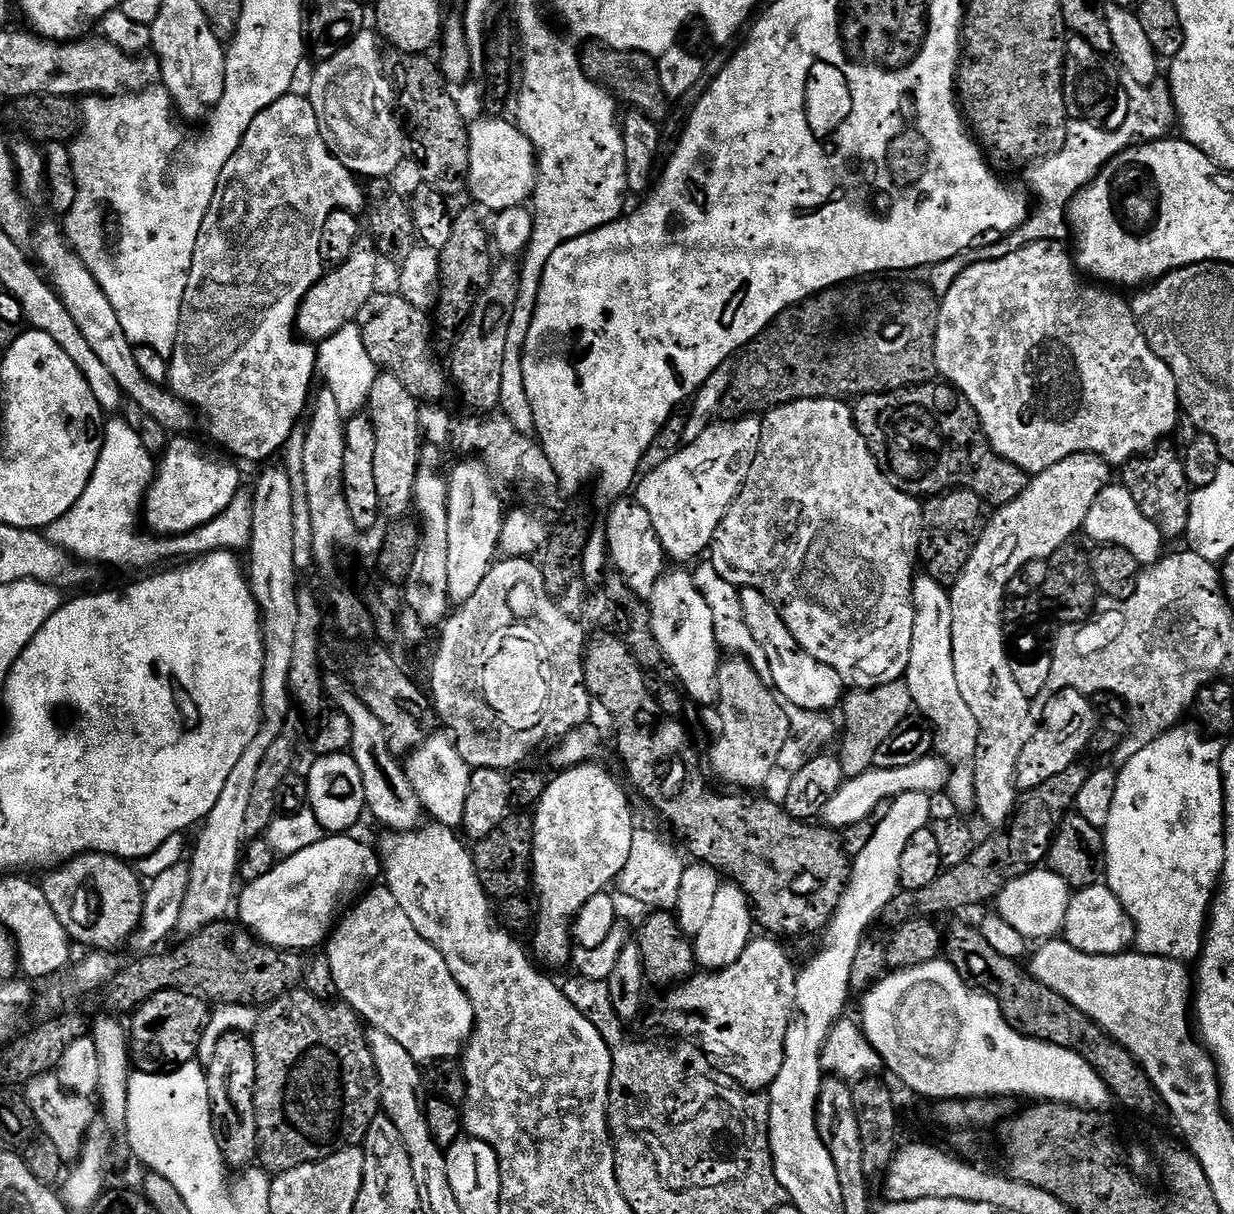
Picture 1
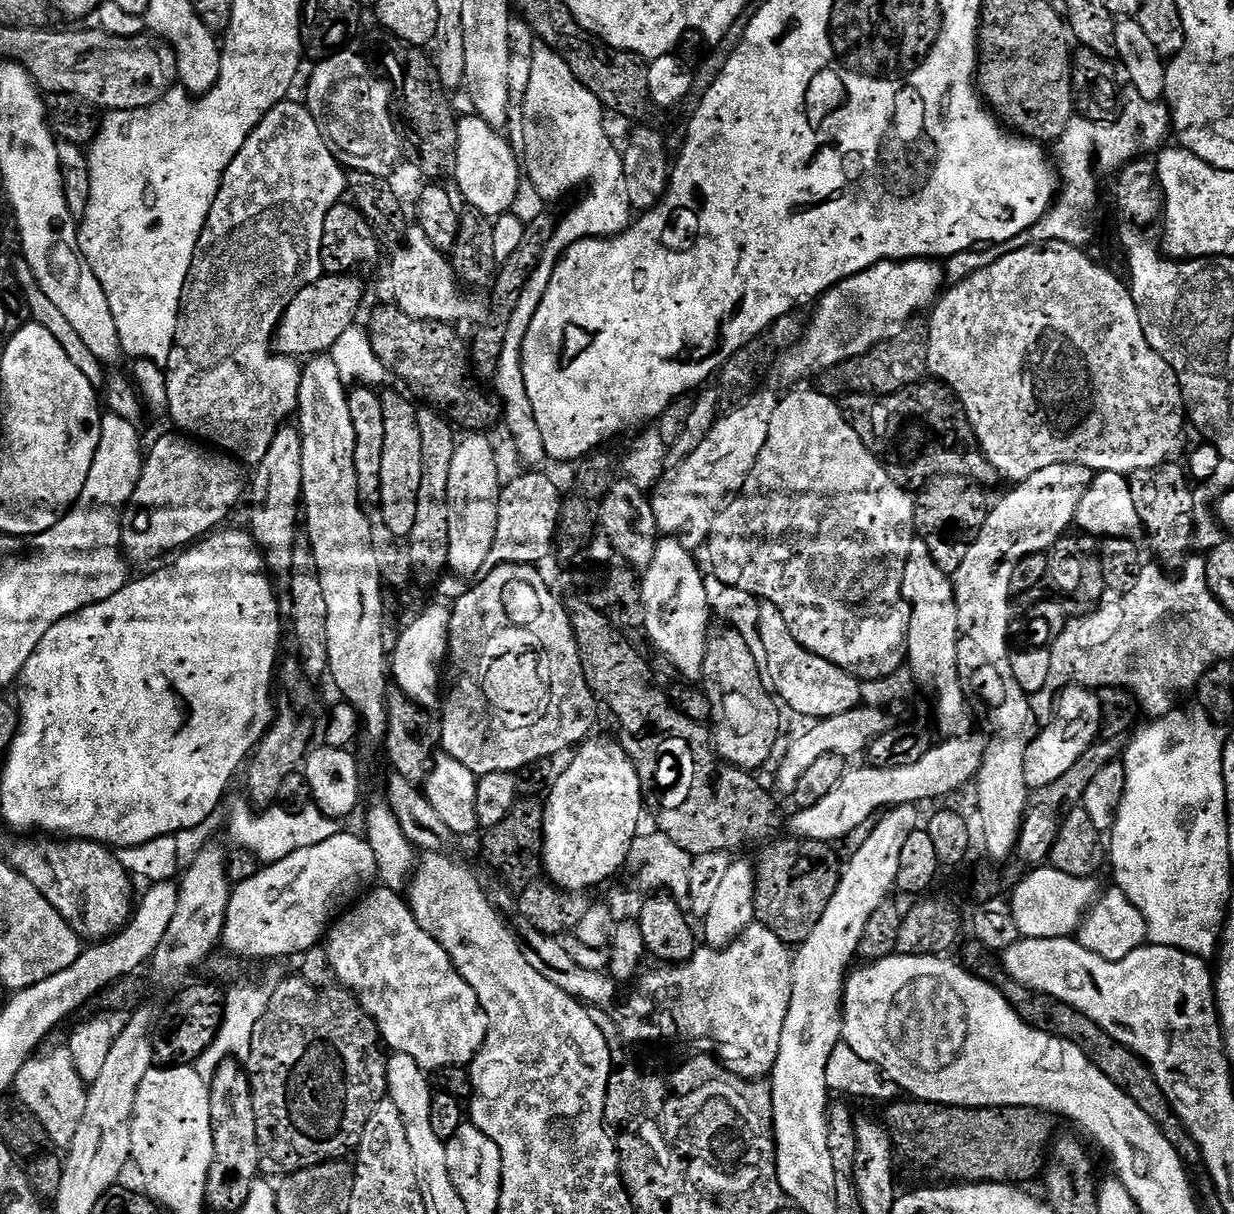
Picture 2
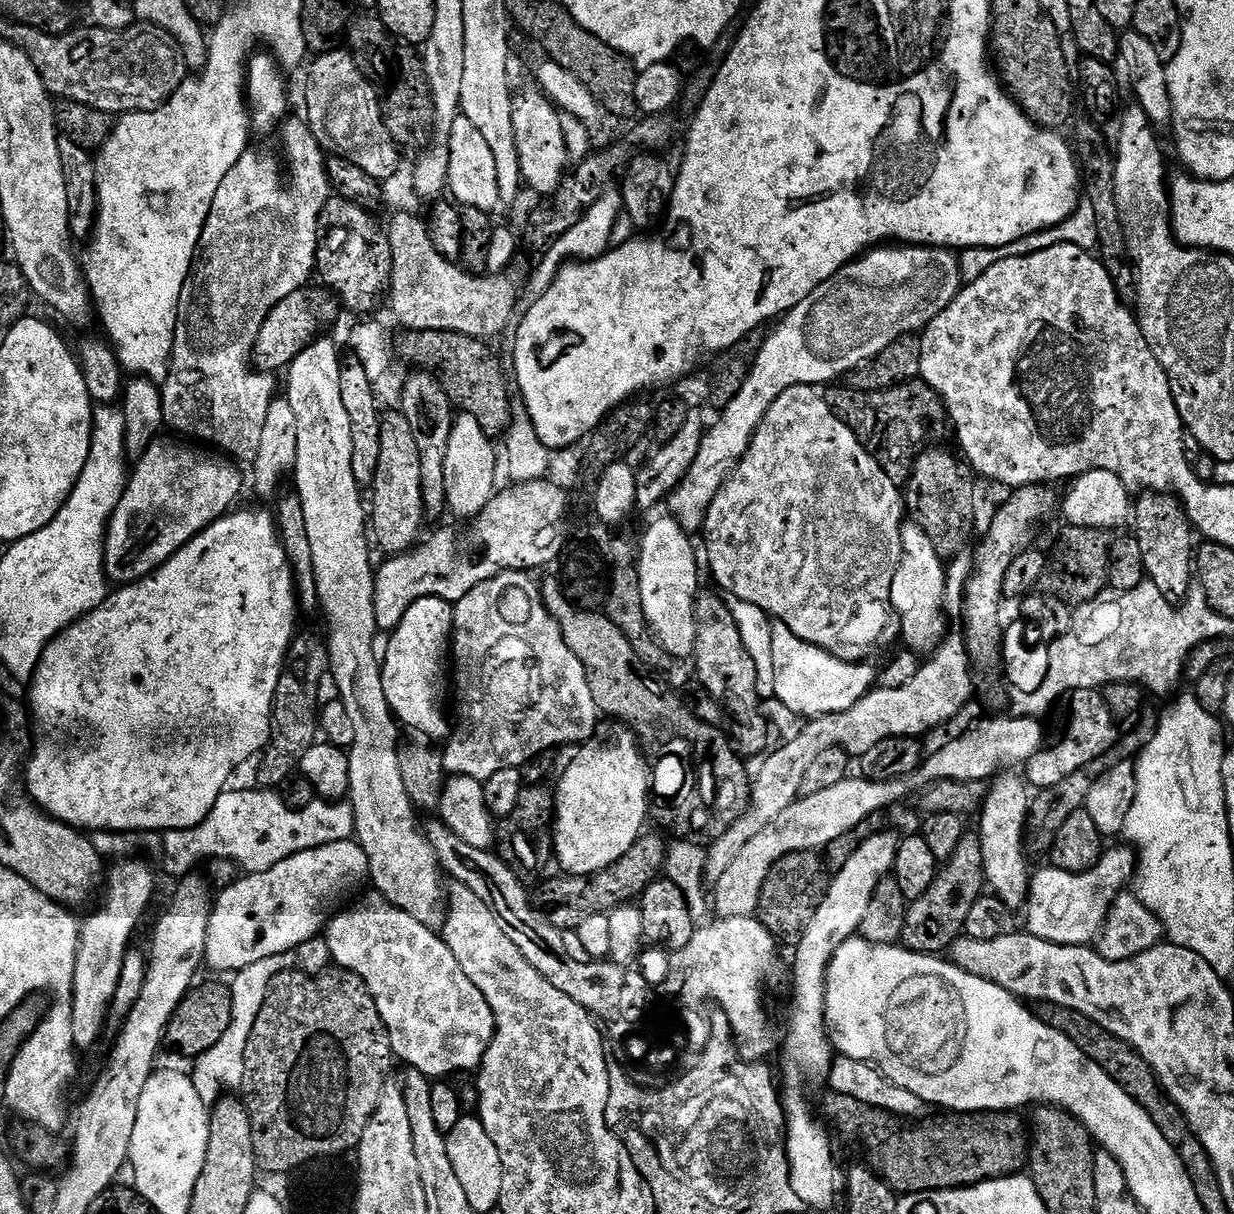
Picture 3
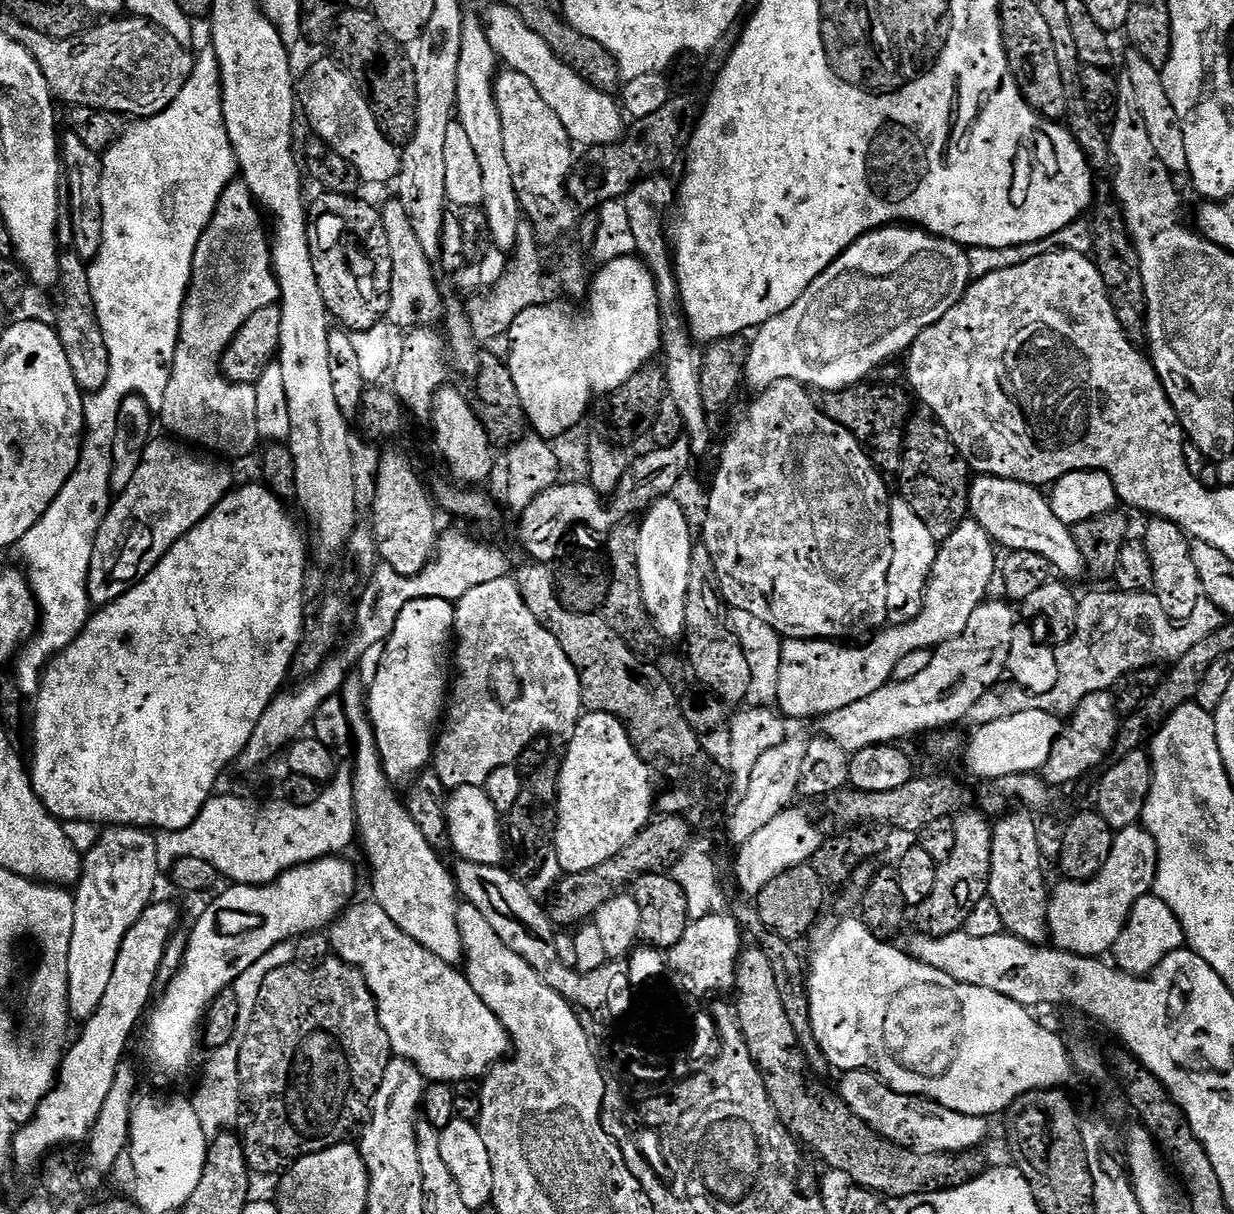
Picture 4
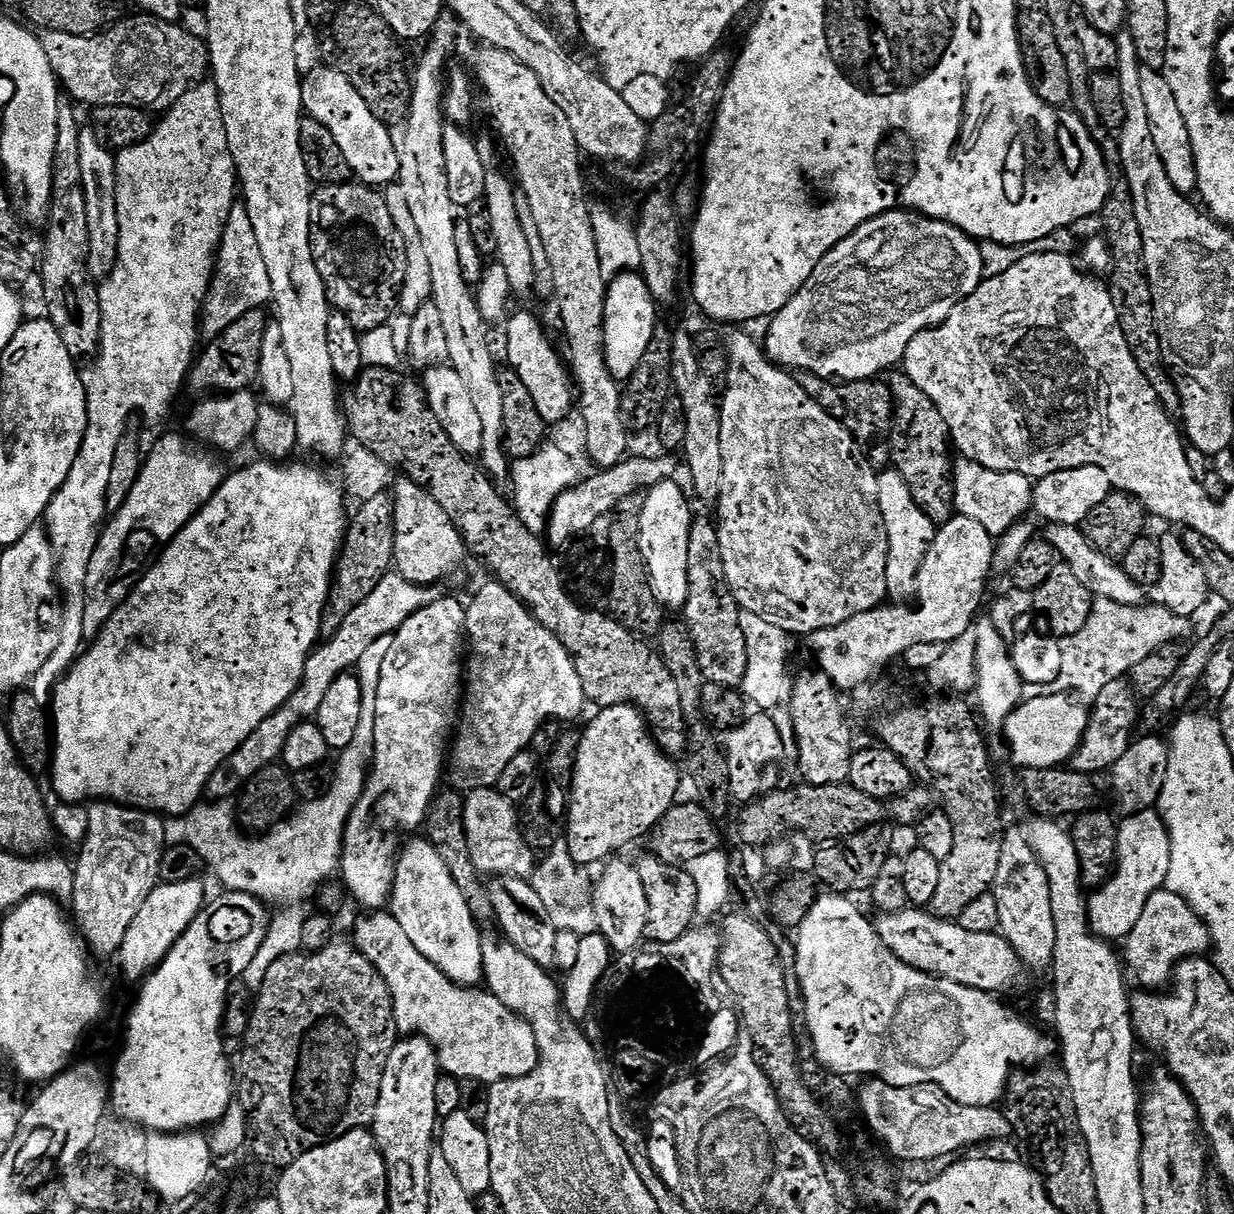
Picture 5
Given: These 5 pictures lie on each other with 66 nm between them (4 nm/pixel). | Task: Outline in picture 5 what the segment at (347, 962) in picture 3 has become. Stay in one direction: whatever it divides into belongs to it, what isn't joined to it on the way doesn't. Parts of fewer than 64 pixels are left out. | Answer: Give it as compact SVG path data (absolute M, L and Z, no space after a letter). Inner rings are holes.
M376 910L356 924L356 949L376 967L392 995L392 1021L400 1034L424 1037L436 1052L441 1069L457 1080L477 1080L491 1086L500 1080L513 1080L536 1069L540 1051L534 1032L521 1016L496 1004L492 1020L484 1013L485 993L461 986L451 980L434 962L430 962L406 938L391 911ZM484 995L484 996L483 996ZM509 1040L509 1041L508 1041ZM512 1043L512 1044L511 1044Z

